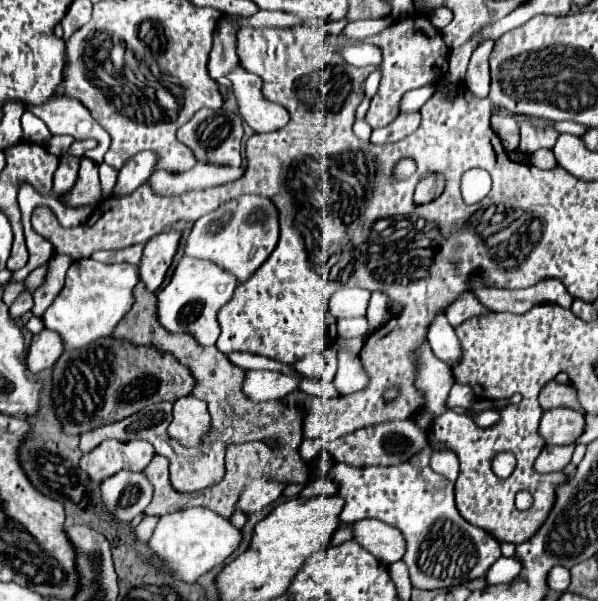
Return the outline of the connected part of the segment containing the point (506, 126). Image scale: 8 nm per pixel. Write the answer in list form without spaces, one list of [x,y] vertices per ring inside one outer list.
[[[501,108],[493,114],[493,118],[491,118],[491,128],[493,128],[493,132],[497,132],[497,134],[511,134],[511,132],[519,134],[519,124],[517,124],[505,110],[501,110]]]

